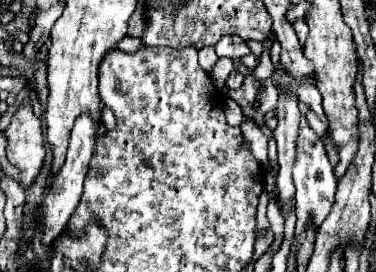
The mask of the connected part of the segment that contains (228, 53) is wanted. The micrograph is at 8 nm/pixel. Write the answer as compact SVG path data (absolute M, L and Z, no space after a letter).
M225 35L215 45L215 51L218 57L227 57L235 59L235 57L245 57L251 53L249 45L237 35Z

